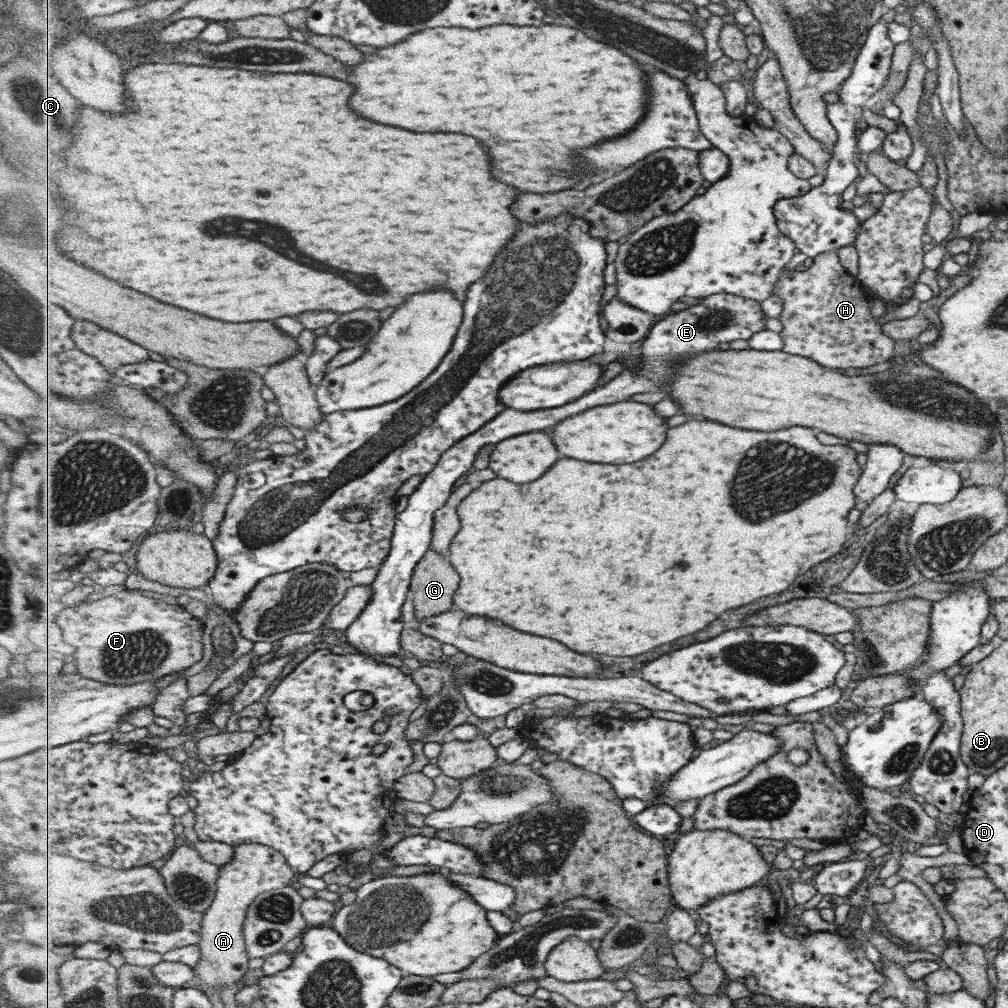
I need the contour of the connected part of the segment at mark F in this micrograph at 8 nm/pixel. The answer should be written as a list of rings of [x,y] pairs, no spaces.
[[[123,590],[111,598],[85,601],[71,608],[64,608],[57,624],[63,628],[65,640],[77,648],[75,664],[79,668],[78,674],[115,686],[139,684],[185,672],[201,662],[205,652],[201,619],[195,618],[183,606],[171,608],[170,600],[163,602],[163,597],[151,598],[150,593],[138,590]]]

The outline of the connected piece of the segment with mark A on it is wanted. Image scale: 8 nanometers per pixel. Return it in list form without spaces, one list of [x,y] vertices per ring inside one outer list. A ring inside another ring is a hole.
[[[240,844],[234,847],[235,854],[230,863],[220,866],[217,880],[217,894],[213,904],[206,910],[201,931],[201,958],[197,966],[197,976],[206,982],[217,994],[241,980],[249,970],[249,953],[244,935],[247,911],[257,896],[275,890],[287,888],[295,882],[297,873],[289,866],[288,860],[276,848],[264,844]]]

